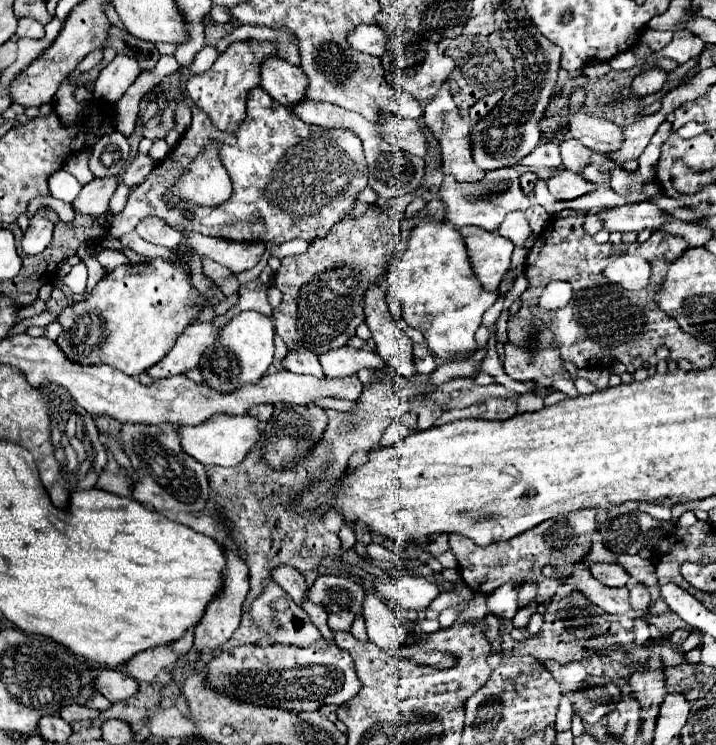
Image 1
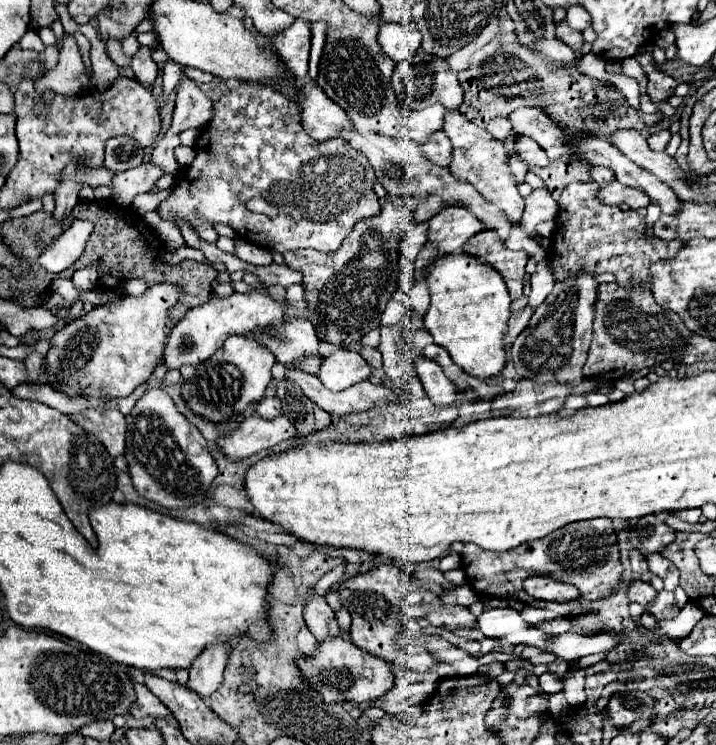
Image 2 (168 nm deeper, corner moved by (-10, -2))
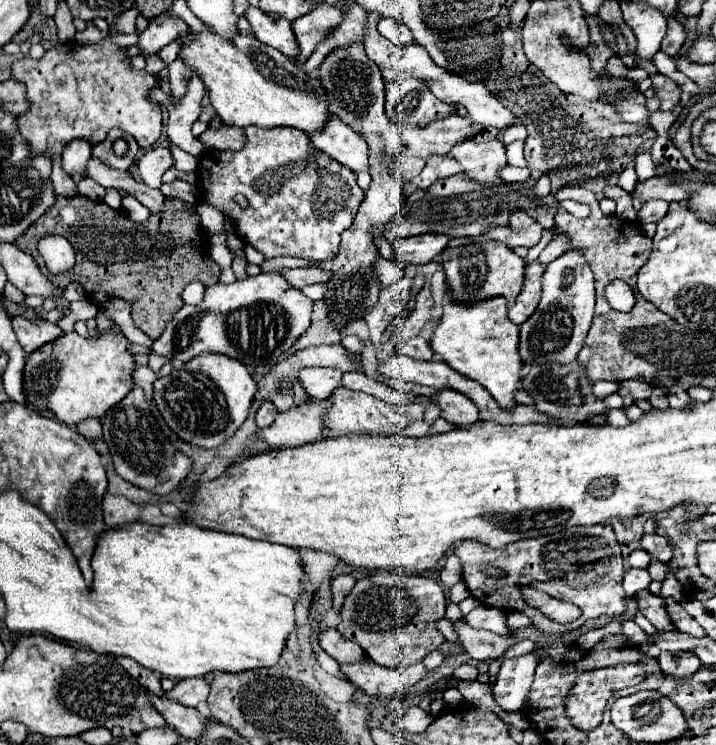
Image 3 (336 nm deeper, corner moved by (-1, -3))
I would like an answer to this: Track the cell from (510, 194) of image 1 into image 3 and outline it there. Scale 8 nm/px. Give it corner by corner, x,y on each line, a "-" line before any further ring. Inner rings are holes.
424,233
418,237
398,239
394,243
396,261
402,265
406,265
406,263
414,263
414,265
430,263
436,255
440,255
444,251
448,241
450,241
450,235
430,235
430,233

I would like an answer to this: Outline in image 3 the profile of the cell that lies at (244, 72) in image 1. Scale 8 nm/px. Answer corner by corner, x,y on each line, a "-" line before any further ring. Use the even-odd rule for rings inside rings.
320,1
320,5
306,13
304,17
298,17
292,21
292,29
300,47
300,55
294,59
296,65
302,65
312,51
316,49
316,45
328,35
328,31
332,27
336,27
342,21
342,11
338,7
328,5
326,1

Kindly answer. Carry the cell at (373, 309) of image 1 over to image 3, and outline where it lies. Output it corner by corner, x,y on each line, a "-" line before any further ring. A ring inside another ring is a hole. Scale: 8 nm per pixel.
438,389
432,395
432,401
442,409
442,417
458,427
468,427
478,421
476,405
462,393
452,389

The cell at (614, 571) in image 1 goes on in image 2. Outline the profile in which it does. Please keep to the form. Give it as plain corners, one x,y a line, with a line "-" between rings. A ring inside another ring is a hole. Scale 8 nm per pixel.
635,580
635,582
631,582
631,588
629,588
627,596
629,596
631,602
637,602
641,606
649,606
655,600
657,590
651,584
643,584
641,580

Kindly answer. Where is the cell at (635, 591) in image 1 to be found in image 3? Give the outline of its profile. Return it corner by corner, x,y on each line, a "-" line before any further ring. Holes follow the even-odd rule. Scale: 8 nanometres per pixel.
628,569
622,579
622,587
626,592
625,602
627,603
636,591
648,589
650,575
646,569

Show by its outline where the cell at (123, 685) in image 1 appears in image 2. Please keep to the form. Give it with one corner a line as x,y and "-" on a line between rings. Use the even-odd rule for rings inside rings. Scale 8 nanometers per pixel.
135,682
135,692
137,692
137,702
135,708
131,708
131,716
133,718
167,718
167,720
175,720
173,714
169,712
169,708
157,698
153,696
143,684

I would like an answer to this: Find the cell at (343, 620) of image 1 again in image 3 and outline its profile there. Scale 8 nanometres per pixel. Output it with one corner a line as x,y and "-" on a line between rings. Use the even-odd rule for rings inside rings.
338,575
332,579
332,585
330,585
330,589
332,589
332,611
340,611
344,597
354,587
354,583
356,583
356,579
350,575

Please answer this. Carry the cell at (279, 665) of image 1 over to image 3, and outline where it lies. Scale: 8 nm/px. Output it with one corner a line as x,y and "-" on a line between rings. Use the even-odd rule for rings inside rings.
364,657
354,665
340,665
340,673
366,695
392,697
402,693
406,687
416,685
426,675
426,669
422,663
406,669
392,669

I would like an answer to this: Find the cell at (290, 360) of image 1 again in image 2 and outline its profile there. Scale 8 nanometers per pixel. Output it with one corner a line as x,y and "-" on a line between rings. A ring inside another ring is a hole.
255,288
245,294
233,292
227,298
211,296
209,302
191,308
169,332
163,354
167,368
179,368
181,364
195,366
199,362
205,362
233,334
257,340
261,346
269,348
275,360
281,364
297,364
307,356
319,354
319,340
315,336
313,324
305,318
293,318
285,324
283,302
273,300
267,292
263,292
263,288

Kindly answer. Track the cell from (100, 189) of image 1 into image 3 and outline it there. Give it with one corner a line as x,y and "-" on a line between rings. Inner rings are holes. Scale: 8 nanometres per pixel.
156,147
146,151
138,161
136,161
136,173
134,177
142,179
148,187
160,189
162,185
162,175
166,169
172,167
172,157
166,147

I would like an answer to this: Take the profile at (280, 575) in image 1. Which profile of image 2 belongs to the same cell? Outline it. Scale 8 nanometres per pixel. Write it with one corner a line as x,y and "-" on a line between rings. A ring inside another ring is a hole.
311,592
307,604
305,604
305,622
309,626
309,630
313,632
313,636
321,642
325,638
333,638
333,636
343,636
329,604
325,602
325,598
317,596
315,592

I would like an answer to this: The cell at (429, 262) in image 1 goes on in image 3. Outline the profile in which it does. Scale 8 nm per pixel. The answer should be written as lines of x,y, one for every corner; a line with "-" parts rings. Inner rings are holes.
446,289
442,301
444,311
430,337
432,351
454,371
488,389
502,409
512,409
516,405
514,393
520,389
518,381
522,377
522,359
518,355
520,327
508,319
506,299
490,297
486,301
478,301
478,305
462,305
460,301
454,301
454,295

